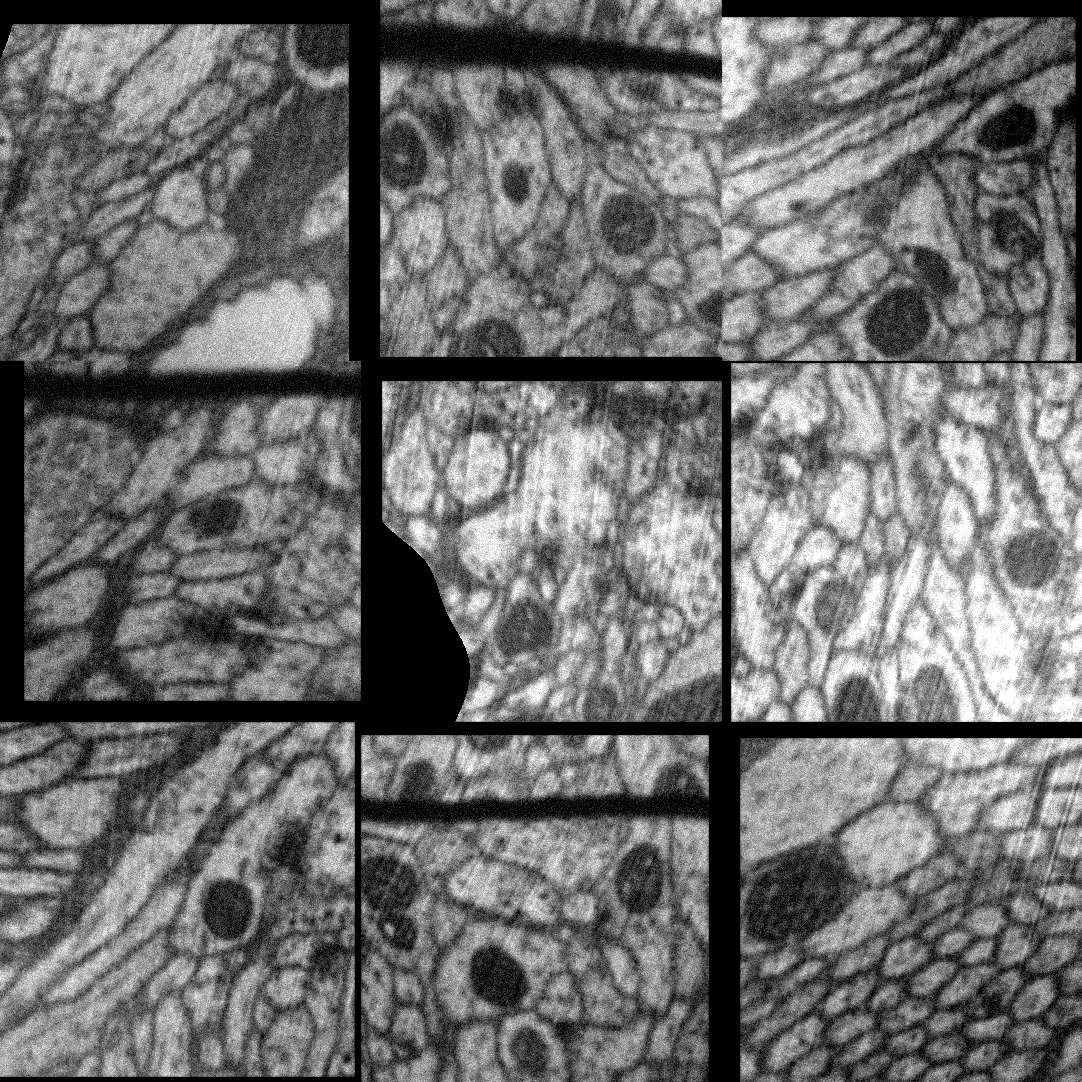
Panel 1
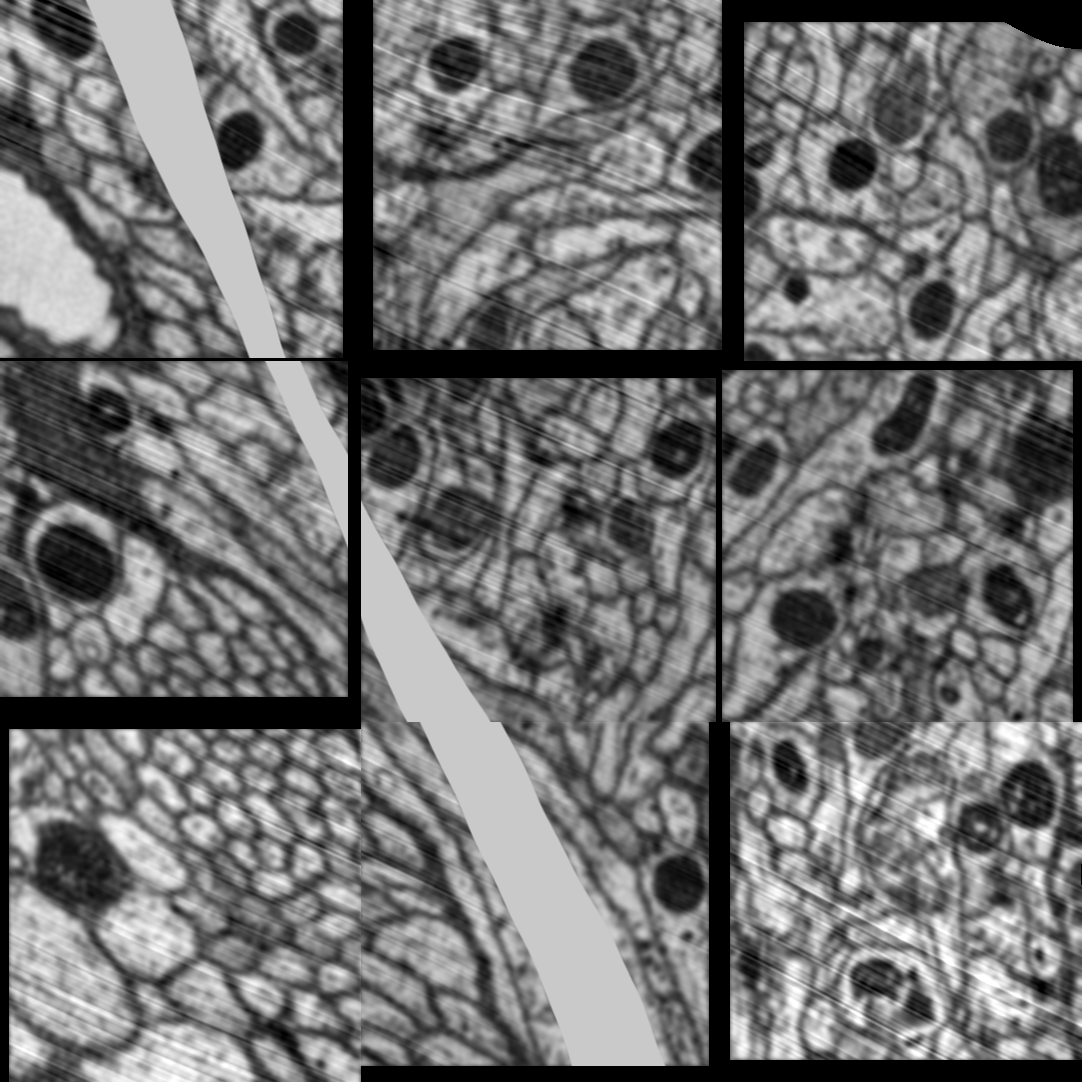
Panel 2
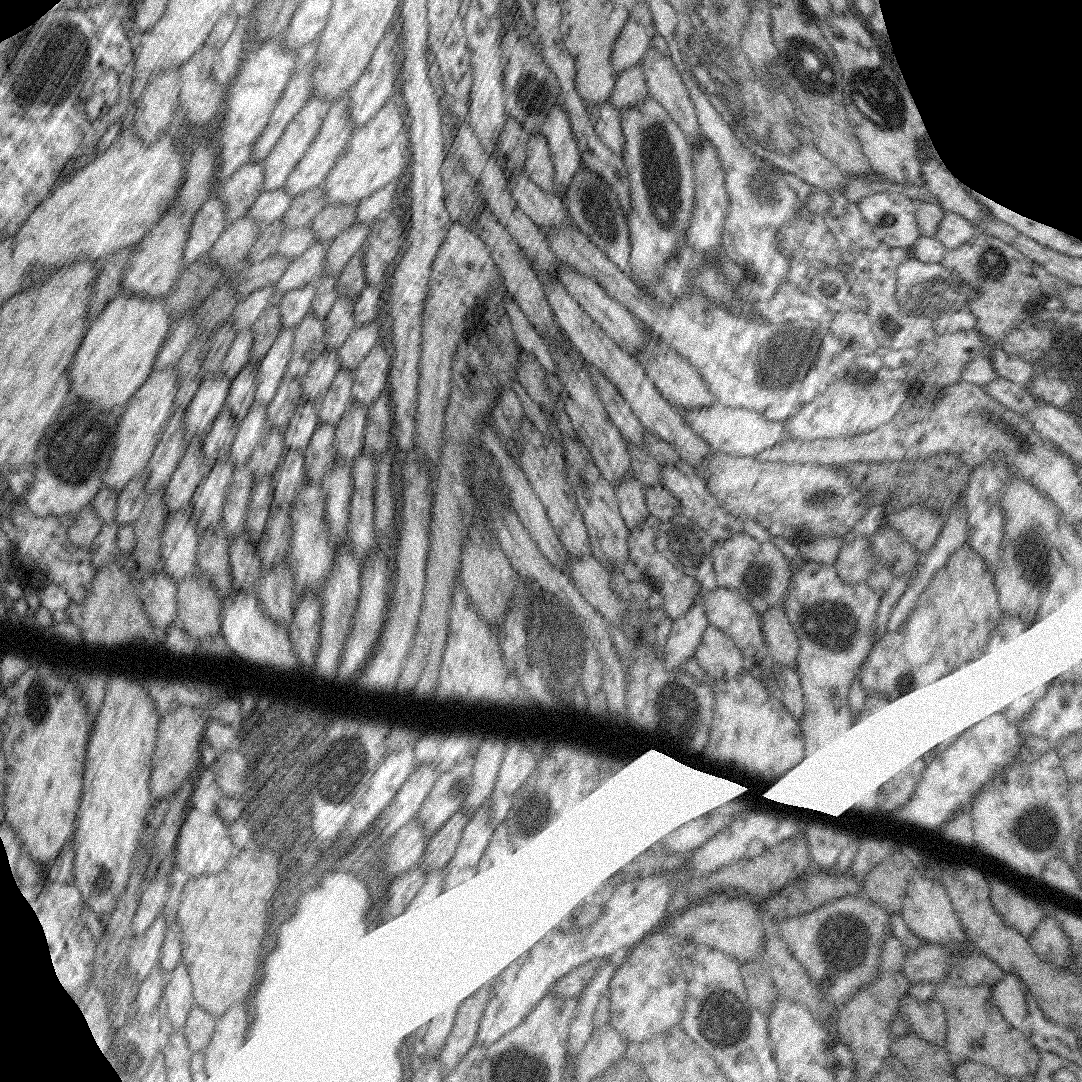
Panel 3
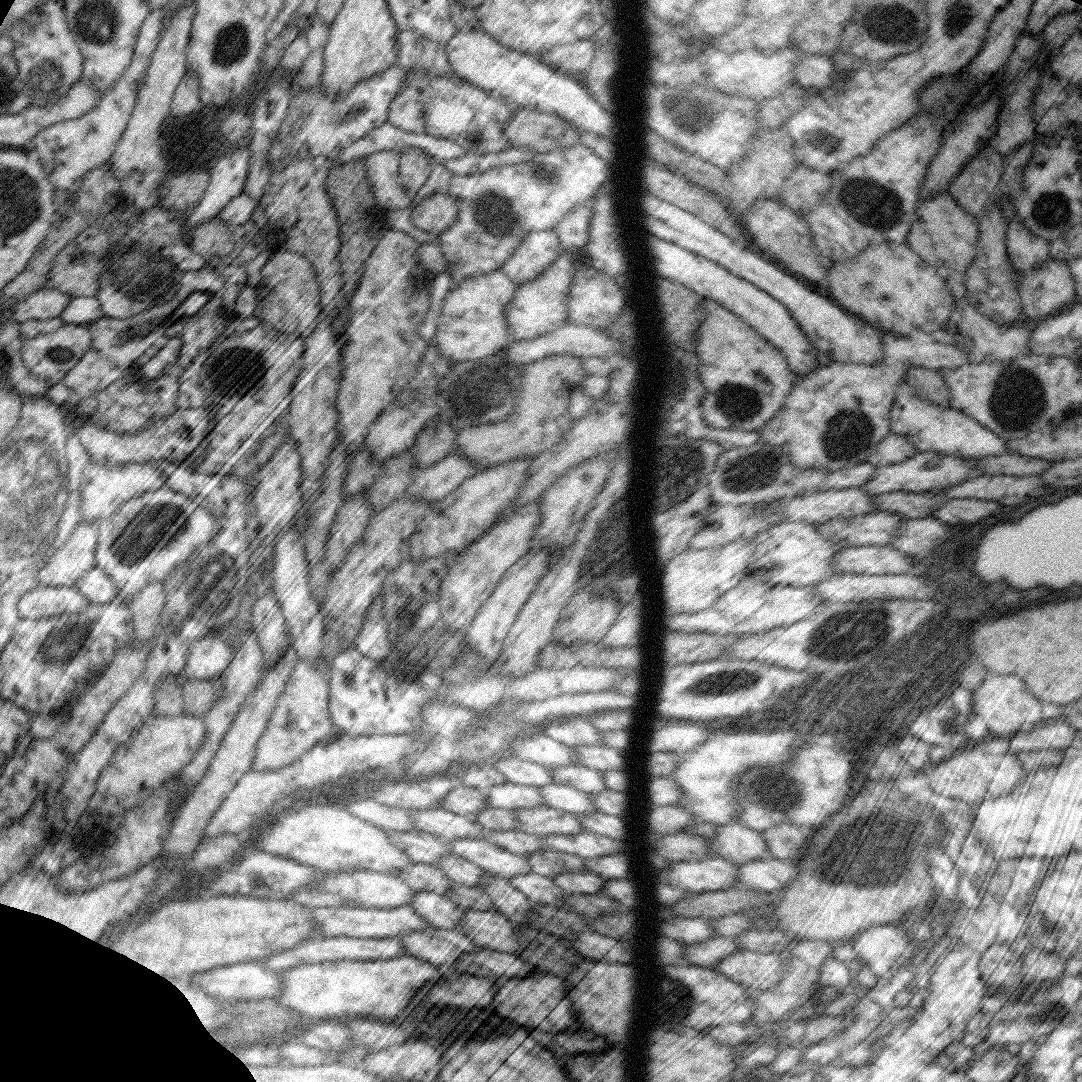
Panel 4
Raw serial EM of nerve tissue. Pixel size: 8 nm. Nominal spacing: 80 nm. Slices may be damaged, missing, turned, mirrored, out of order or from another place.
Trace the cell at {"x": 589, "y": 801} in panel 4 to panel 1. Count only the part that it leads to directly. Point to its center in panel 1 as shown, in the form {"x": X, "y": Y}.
{"x": 982, "y": 1030}

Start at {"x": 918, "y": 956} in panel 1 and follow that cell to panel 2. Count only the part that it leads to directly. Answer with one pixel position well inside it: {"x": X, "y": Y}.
{"x": 201, "y": 829}

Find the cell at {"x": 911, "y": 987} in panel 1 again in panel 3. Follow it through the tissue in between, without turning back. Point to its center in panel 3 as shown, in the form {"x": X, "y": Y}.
{"x": 244, "y": 387}

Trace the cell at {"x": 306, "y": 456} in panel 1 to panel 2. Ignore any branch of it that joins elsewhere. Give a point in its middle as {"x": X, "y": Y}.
{"x": 97, "y": 92}

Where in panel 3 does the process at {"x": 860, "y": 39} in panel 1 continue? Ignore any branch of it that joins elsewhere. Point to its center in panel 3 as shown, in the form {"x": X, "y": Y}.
{"x": 337, "y": 490}

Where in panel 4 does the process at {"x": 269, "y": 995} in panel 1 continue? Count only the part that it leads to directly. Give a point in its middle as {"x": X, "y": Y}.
{"x": 95, "y": 586}

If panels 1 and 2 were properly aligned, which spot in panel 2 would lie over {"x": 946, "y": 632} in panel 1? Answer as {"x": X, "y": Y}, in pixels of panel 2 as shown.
{"x": 744, "y": 532}

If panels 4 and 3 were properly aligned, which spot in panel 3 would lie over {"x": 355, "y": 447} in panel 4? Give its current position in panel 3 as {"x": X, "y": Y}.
{"x": 672, "y": 447}

